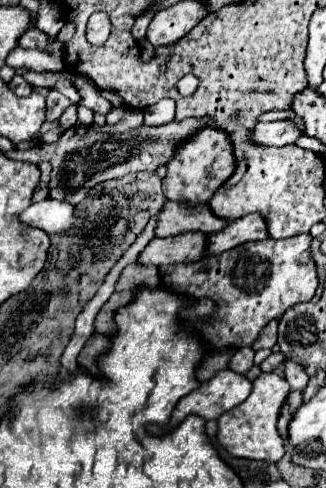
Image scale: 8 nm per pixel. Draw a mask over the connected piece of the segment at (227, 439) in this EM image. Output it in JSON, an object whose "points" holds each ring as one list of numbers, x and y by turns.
{"points":[[260,373,260,377,254,379,254,389,250,397,238,407,226,411,218,419,220,445,234,457,278,463,284,457,284,443,282,443,282,437,278,435,276,423,288,395,290,395,290,385,286,383,284,377,276,373]]}

